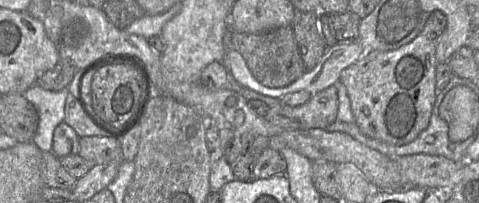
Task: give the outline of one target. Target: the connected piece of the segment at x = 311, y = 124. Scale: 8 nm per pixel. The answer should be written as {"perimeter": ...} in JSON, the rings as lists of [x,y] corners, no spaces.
{"perimeter":[[[230,73],[229,88],[222,89],[236,92],[246,101],[259,100],[264,102],[268,106],[270,114],[296,119],[301,123],[301,129],[325,129],[337,119],[338,95],[335,85],[315,93],[306,103],[299,106],[283,105],[279,99],[256,93],[236,82]]]}

